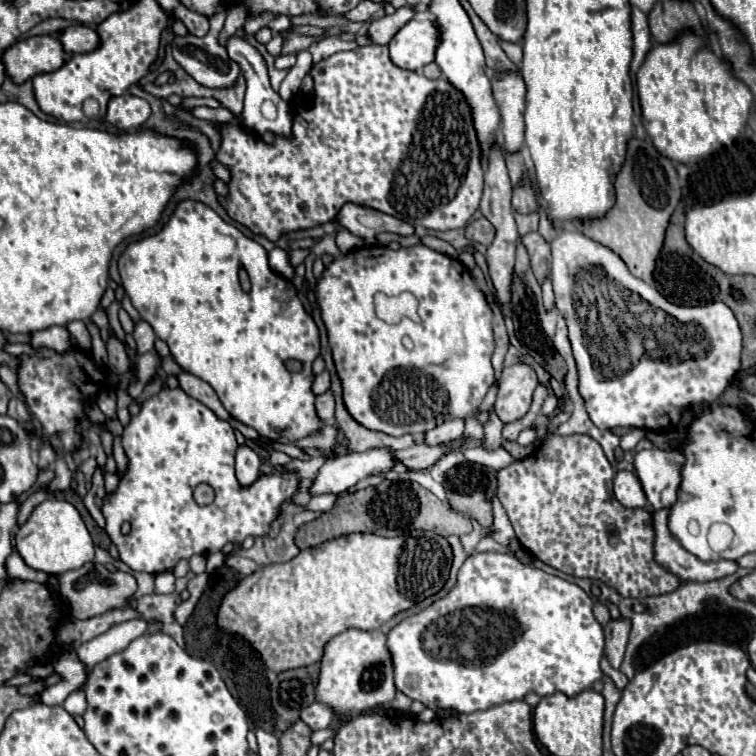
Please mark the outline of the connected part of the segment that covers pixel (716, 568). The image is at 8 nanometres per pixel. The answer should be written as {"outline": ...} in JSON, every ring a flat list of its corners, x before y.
{"outline":[[667,510,653,512,655,526,655,562,665,570,671,570,681,582,711,582,725,576,735,574,739,568,733,560,717,560,717,562,701,562,685,548,677,544,667,528]]}

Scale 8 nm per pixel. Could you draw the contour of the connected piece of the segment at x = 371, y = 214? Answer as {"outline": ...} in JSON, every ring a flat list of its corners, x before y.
{"outline":[[345,204,337,216,337,222,351,234,365,238,367,244,375,244,375,234,379,232,393,232,399,236,415,234,411,224,395,216,383,214,379,210,371,210,357,204]]}

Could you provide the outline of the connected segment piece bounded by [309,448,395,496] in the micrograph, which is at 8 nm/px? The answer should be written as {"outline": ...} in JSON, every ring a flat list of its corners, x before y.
{"outline":[[387,448,367,450,361,454,351,452,335,460,327,460,315,474,309,494,341,494,371,474,387,472,393,464,395,462,391,460,391,450]]}

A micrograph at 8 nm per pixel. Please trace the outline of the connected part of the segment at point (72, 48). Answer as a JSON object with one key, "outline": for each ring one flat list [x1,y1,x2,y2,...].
{"outline":[[75,24,75,26,69,26,63,32,59,32,59,42,67,54,69,52,75,54,75,52,95,50,99,44,99,38,93,28,83,26,83,24]]}

